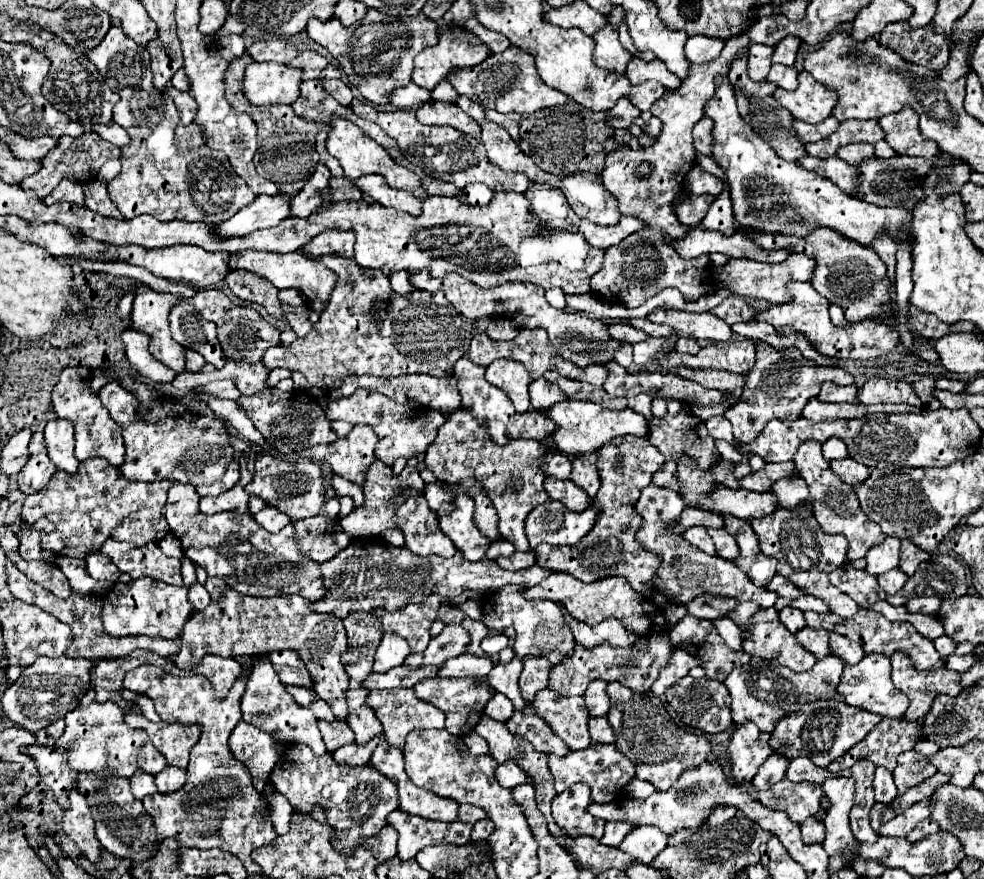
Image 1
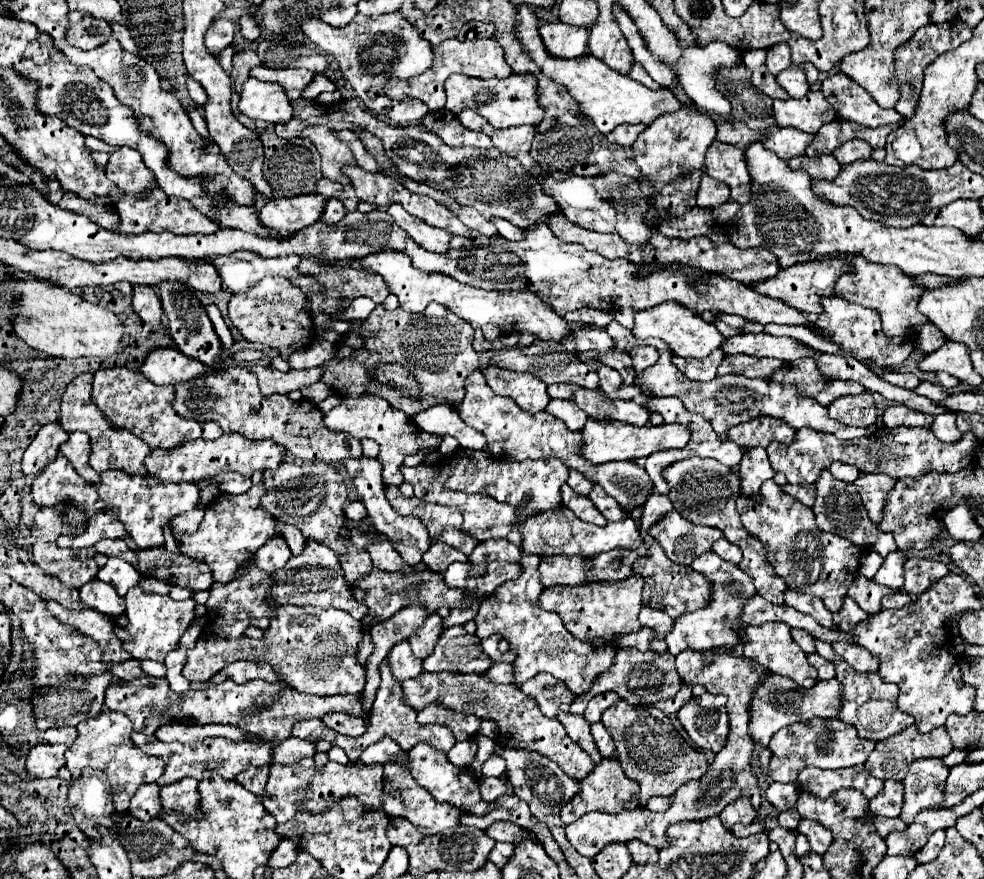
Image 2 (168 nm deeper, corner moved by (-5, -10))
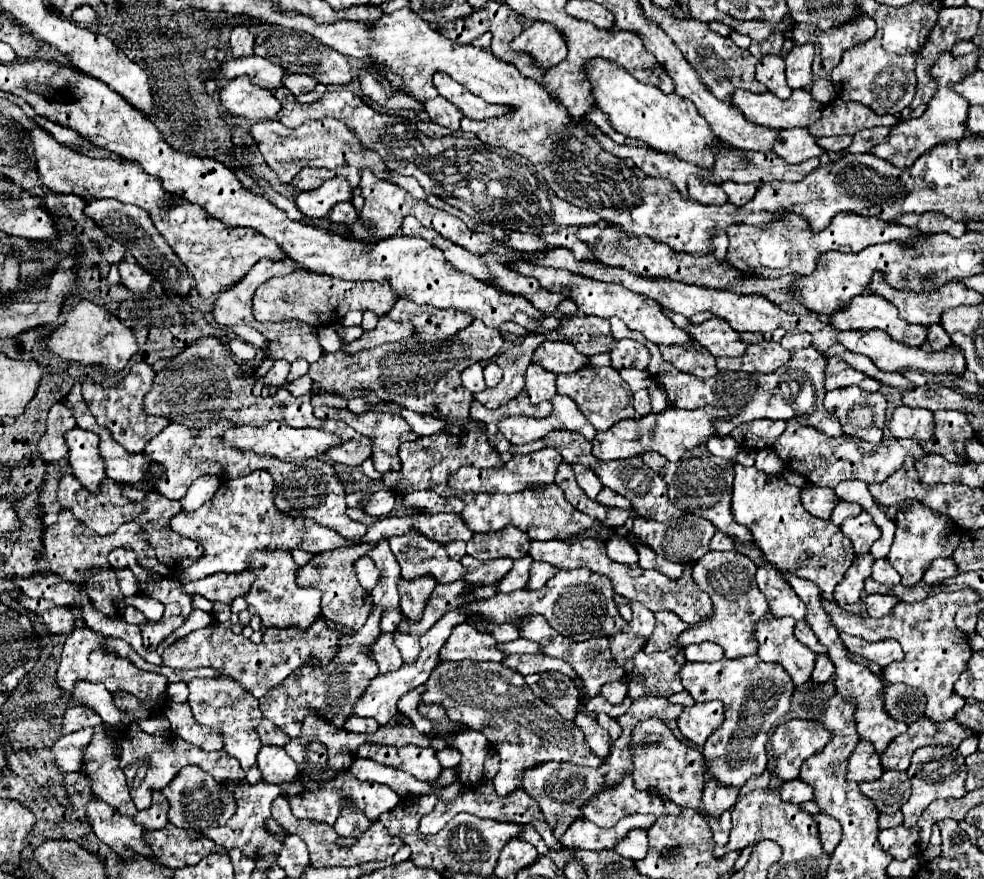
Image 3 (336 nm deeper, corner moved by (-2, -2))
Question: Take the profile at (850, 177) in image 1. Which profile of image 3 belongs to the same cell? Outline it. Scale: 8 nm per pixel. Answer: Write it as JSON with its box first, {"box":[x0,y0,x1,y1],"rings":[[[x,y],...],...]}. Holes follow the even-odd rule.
{"box":[774,128,826,164],"rings":[[[804,128],[782,130],[778,140],[774,142],[774,152],[788,164],[800,164],[810,158],[826,154],[826,150],[820,148]]]}

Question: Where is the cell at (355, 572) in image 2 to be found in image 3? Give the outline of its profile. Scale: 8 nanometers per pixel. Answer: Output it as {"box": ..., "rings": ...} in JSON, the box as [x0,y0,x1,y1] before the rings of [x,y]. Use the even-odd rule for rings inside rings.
{"box":[354,556,380,590],"rings":[[[364,556],[362,560],[356,560],[354,568],[356,568],[356,578],[358,578],[360,586],[366,588],[366,590],[372,590],[376,580],[378,580],[378,576],[380,576],[378,568],[374,566],[374,562],[368,556]]]}

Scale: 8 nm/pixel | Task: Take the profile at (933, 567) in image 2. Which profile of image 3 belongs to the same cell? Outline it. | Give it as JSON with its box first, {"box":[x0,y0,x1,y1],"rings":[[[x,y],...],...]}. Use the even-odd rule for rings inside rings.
{"box":[922,558,958,584],"rings":[[[944,558],[944,560],[934,560],[926,570],[924,570],[924,576],[922,576],[922,582],[926,584],[938,584],[950,576],[956,576],[958,570],[956,570],[956,564],[952,558]]]}

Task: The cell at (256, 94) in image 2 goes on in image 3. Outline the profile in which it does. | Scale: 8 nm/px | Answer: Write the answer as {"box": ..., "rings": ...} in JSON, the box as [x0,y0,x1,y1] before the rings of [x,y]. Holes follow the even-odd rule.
{"box":[220,76,282,120],"rings":[[[238,76],[224,84],[220,92],[220,100],[224,108],[234,114],[248,120],[268,120],[274,118],[282,104],[276,100],[276,96],[264,88],[256,88],[248,76]]]}

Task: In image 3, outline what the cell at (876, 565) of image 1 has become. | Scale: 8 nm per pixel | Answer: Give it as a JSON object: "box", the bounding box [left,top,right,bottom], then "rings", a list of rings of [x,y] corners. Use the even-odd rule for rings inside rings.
{"box":[872,558,900,586],"rings":[[[882,558],[882,560],[876,560],[874,562],[874,566],[872,566],[872,578],[876,582],[888,584],[888,586],[900,584],[900,574],[888,564],[888,558]]]}

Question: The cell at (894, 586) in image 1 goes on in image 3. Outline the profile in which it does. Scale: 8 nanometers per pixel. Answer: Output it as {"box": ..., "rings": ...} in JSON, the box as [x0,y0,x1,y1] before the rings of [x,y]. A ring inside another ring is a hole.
{"box":[864,594,900,618],"rings":[[[868,594],[864,600],[868,616],[872,616],[872,618],[886,616],[898,602],[900,602],[900,598],[894,594]]]}

